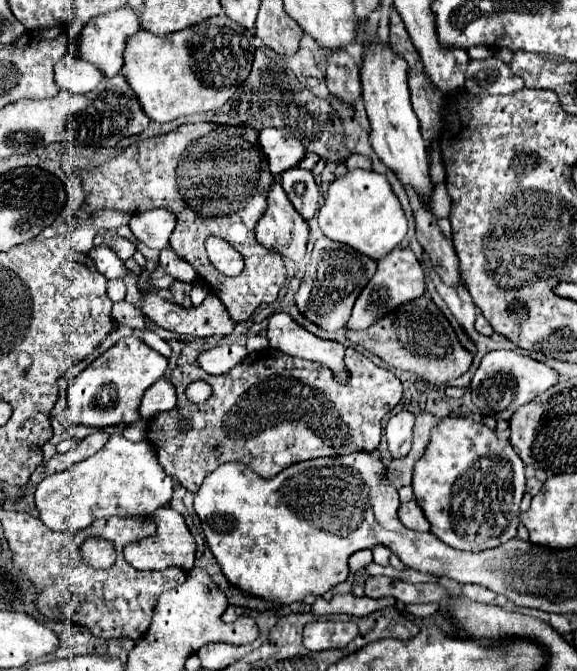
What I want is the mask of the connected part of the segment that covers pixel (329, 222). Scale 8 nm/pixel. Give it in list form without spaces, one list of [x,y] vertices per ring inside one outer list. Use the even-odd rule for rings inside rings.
[[[353,169],[331,183],[325,205],[319,209],[319,227],[329,239],[345,243],[375,261],[391,253],[407,235],[405,213],[387,177],[365,169]]]

